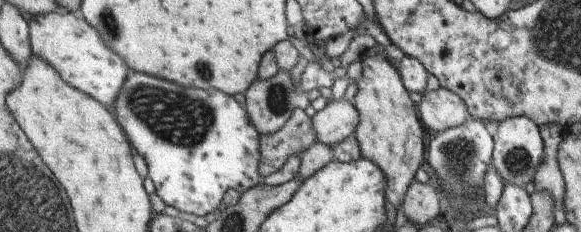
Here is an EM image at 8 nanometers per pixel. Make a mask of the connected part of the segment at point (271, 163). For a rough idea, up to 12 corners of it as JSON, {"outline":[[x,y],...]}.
{"outline":[[298,107],[276,135],[262,135],[265,180],[318,140],[313,118]]}

